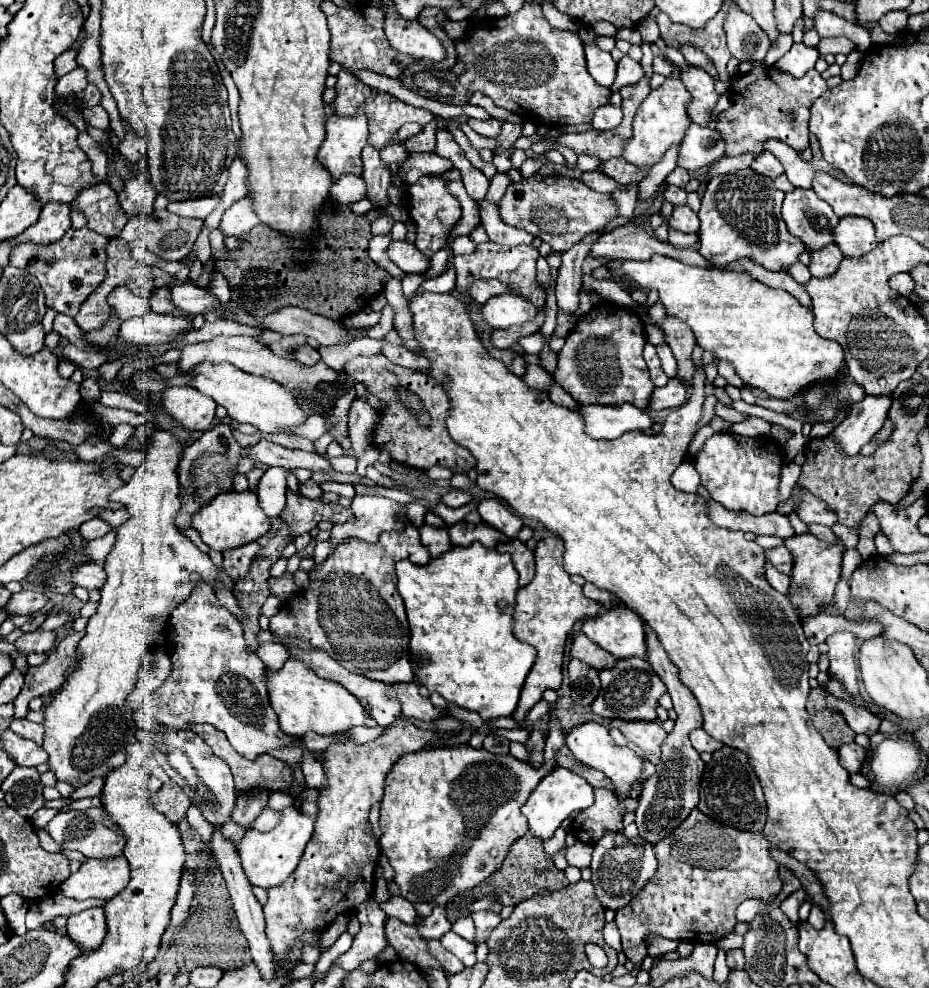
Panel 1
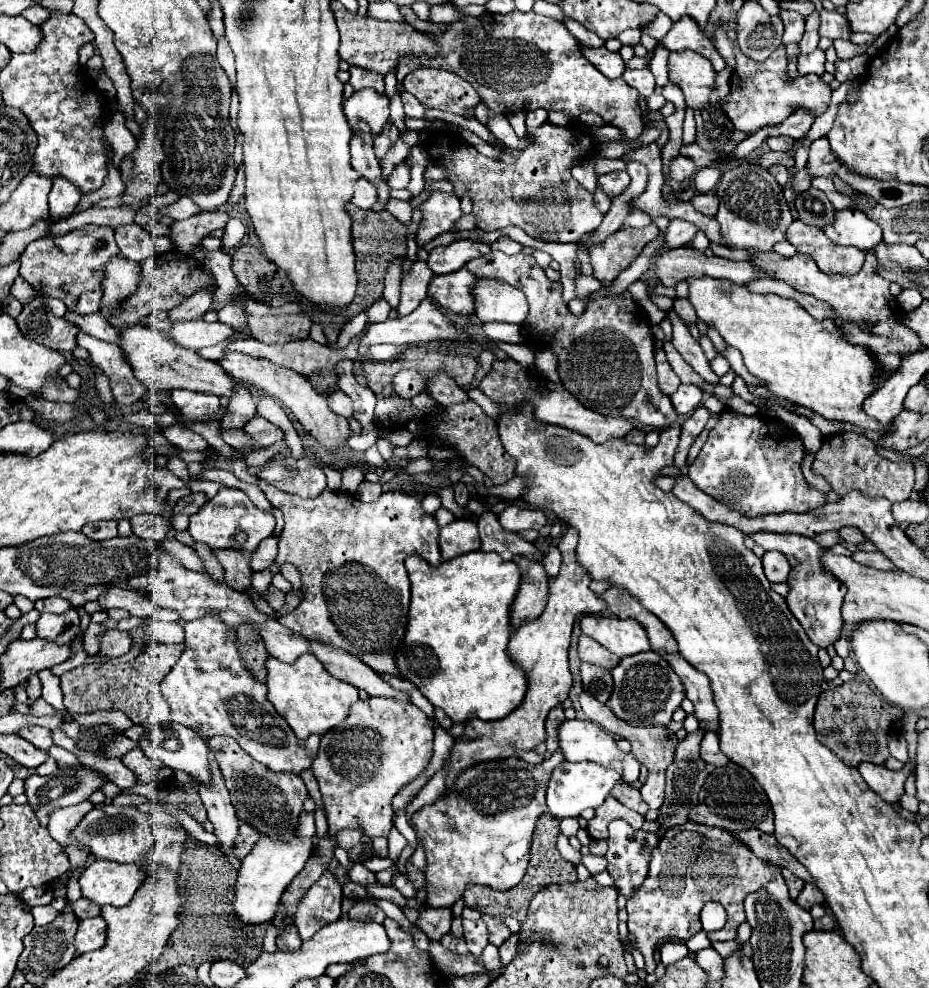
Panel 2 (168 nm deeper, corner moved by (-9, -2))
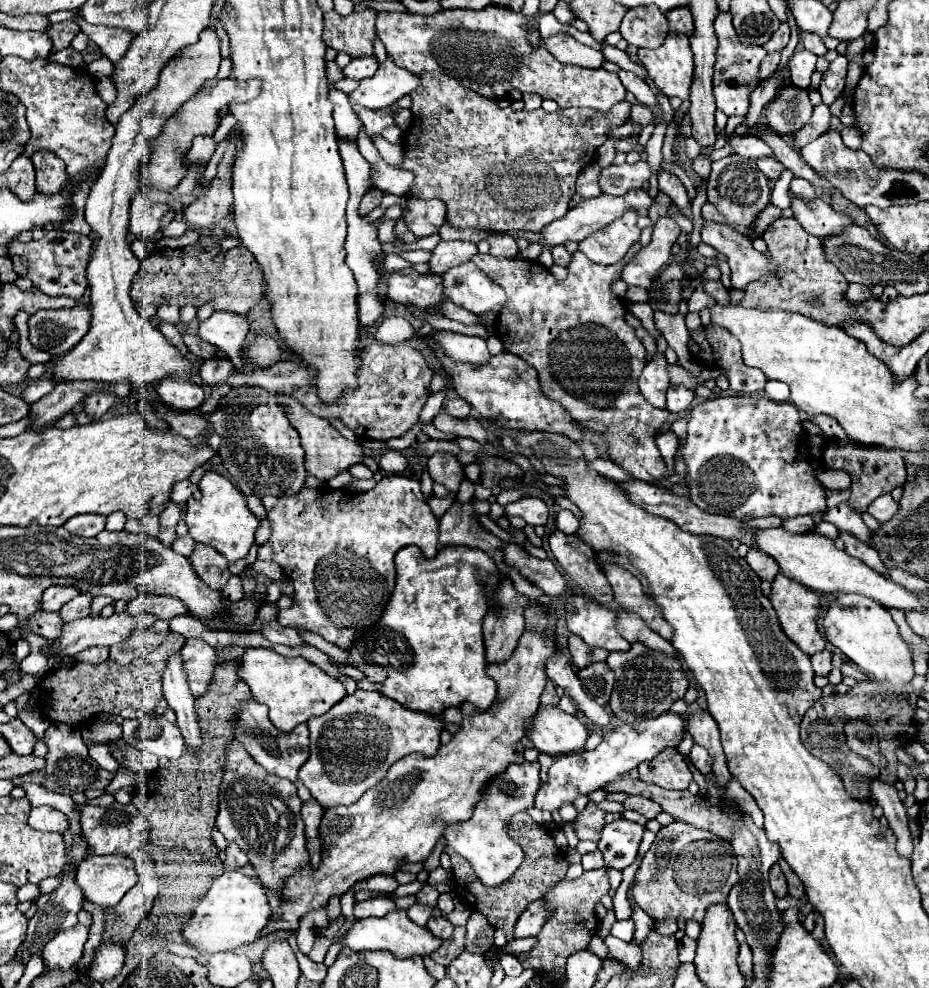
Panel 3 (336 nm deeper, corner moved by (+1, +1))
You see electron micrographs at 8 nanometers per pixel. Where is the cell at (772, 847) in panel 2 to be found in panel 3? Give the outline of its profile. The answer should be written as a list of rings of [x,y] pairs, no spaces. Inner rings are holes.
[[[619,776],[615,778],[611,784],[605,784],[601,790],[605,792],[625,792],[629,796],[637,794],[637,796],[643,796],[643,798],[649,798],[649,800],[655,800],[667,814],[671,814],[675,820],[683,820],[683,822],[689,822],[697,828],[703,828],[703,830],[709,830],[717,836],[721,836],[723,840],[729,840],[729,834],[731,834],[731,826],[733,826],[733,820],[729,820],[723,812],[719,812],[715,806],[709,806],[709,802],[703,802],[703,798],[699,796],[691,796],[689,790],[663,790],[661,786],[655,786],[655,784],[649,784],[649,782],[643,782],[635,776]]]

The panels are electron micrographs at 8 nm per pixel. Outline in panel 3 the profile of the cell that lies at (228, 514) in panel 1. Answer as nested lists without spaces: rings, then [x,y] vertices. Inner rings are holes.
[[[205,472],[197,486],[201,490],[201,498],[187,500],[185,522],[189,526],[189,534],[193,536],[195,542],[207,544],[221,552],[229,562],[245,558],[255,542],[255,530],[259,528],[259,520],[247,508],[243,492],[237,490],[225,476],[217,472]]]

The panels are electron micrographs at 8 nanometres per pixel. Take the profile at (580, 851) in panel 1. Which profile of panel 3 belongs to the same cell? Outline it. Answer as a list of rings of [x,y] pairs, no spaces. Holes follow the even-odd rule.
[[[599,850],[591,852],[591,854],[585,854],[583,856],[583,868],[585,870],[595,870],[595,868],[605,868],[605,862],[603,862],[603,854]]]

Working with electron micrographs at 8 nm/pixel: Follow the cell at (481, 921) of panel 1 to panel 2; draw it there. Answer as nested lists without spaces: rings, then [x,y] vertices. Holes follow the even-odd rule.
[[[463,919],[463,933],[465,933],[465,943],[467,943],[467,949],[473,953],[473,955],[481,955],[483,947],[489,943],[489,931],[487,931],[487,925],[483,923],[483,919],[479,921],[467,921]]]

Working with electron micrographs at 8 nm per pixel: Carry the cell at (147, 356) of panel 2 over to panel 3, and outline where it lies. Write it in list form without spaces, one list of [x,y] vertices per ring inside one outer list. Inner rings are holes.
[[[205,28],[199,42],[183,48],[163,70],[159,86],[141,96],[129,112],[117,122],[117,134],[113,136],[113,146],[107,154],[105,168],[97,182],[93,184],[87,206],[85,220],[93,232],[99,234],[99,242],[91,254],[87,266],[87,280],[91,284],[91,326],[83,340],[65,356],[61,356],[49,374],[55,380],[129,380],[133,386],[157,384],[167,376],[191,378],[191,362],[171,346],[165,336],[153,328],[131,302],[131,282],[139,272],[139,260],[133,256],[127,244],[127,224],[129,224],[129,200],[139,190],[141,164],[149,152],[149,140],[161,134],[161,126],[169,120],[177,108],[189,100],[207,80],[213,80],[219,72],[221,40],[213,28]]]

